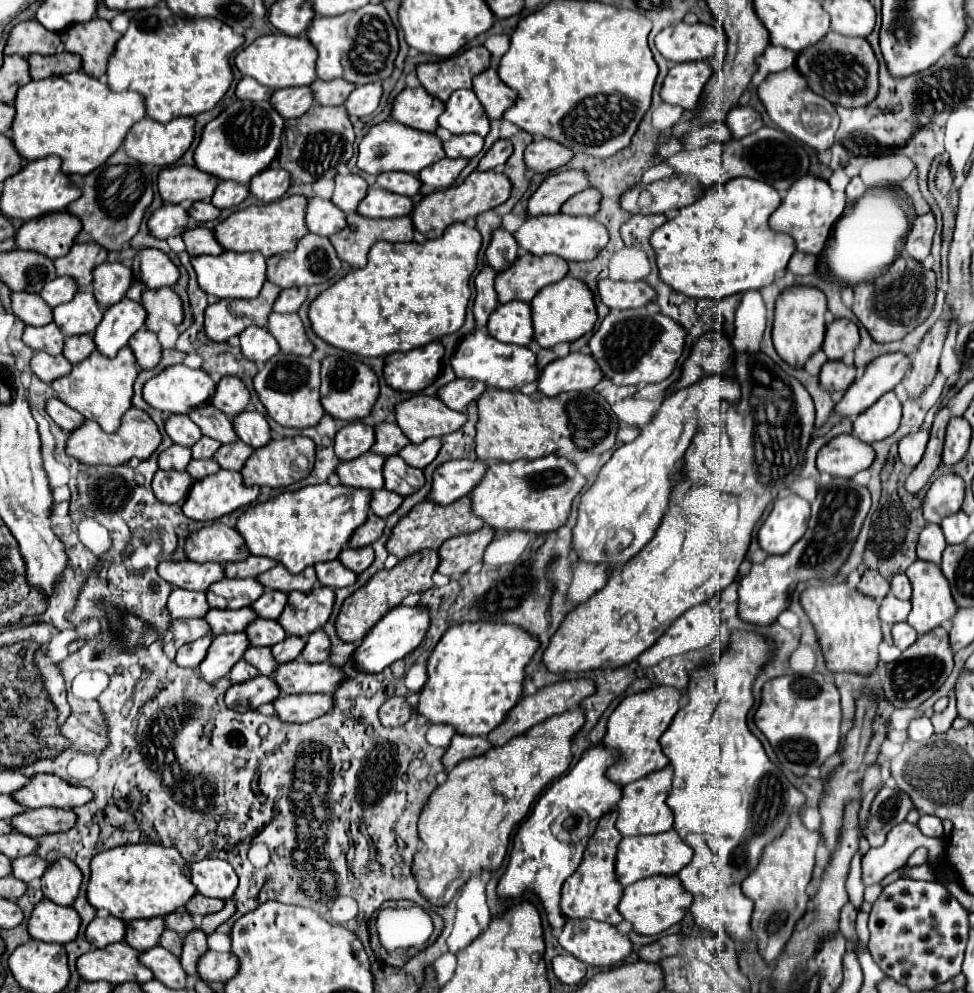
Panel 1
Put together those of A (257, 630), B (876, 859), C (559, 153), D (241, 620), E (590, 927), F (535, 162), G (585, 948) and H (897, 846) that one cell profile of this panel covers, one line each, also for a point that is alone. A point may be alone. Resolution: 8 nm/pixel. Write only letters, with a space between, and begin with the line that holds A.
A
B H
C F
D
E G

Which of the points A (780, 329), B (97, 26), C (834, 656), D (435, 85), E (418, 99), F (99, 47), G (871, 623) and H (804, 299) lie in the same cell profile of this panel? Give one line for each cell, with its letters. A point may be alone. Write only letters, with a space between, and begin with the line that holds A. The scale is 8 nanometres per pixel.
A H
B F
C G
D
E

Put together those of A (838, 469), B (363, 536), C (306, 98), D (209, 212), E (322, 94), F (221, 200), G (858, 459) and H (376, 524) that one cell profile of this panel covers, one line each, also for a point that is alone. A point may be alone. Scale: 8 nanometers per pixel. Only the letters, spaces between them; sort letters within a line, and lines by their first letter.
A G
B H
C
D
E
F

